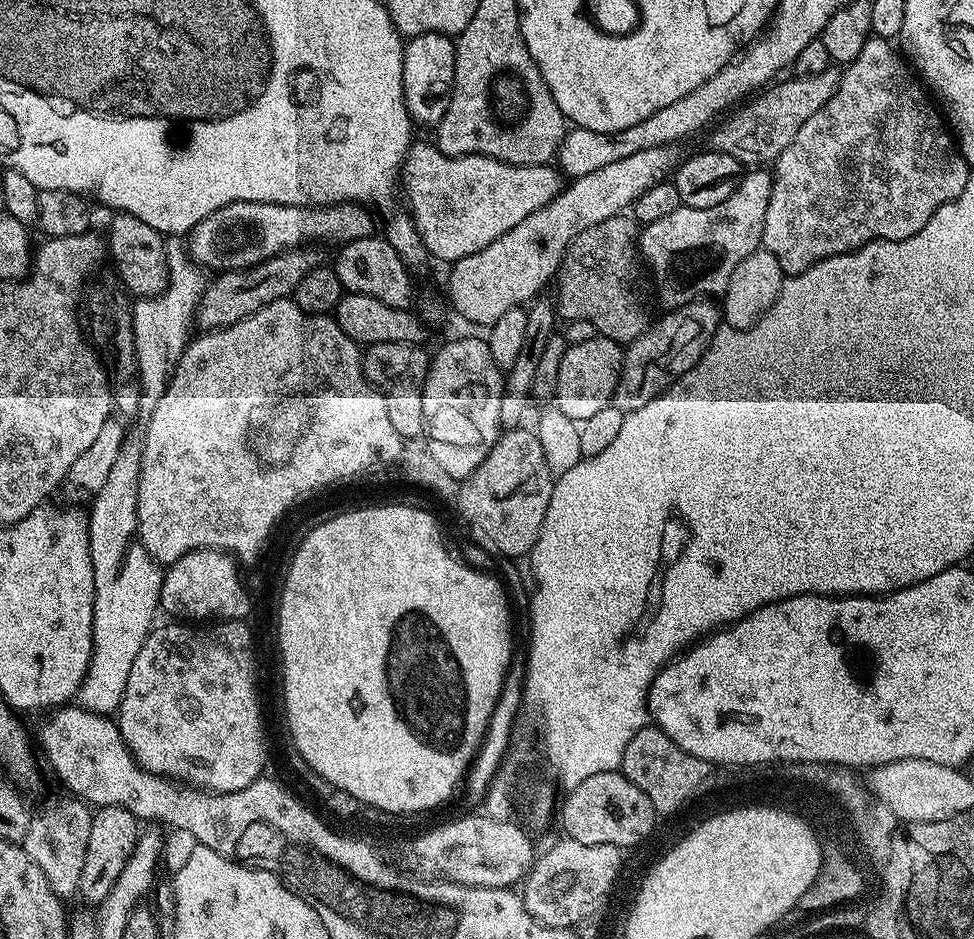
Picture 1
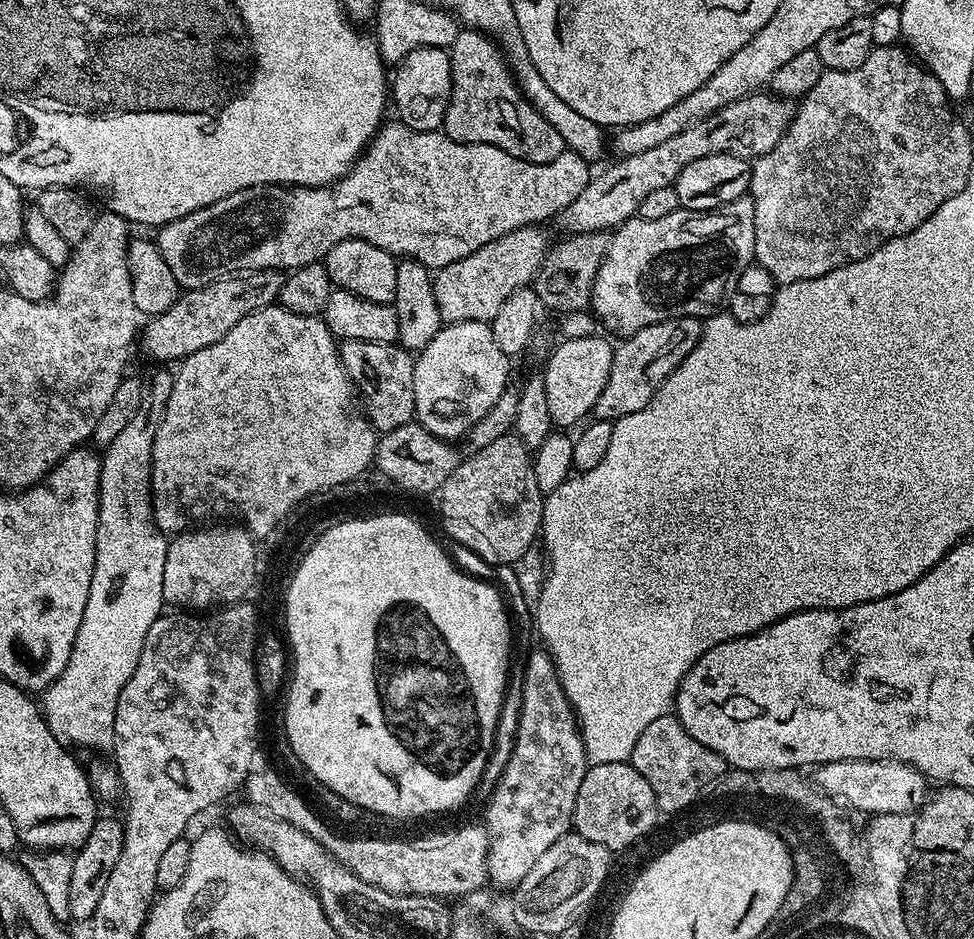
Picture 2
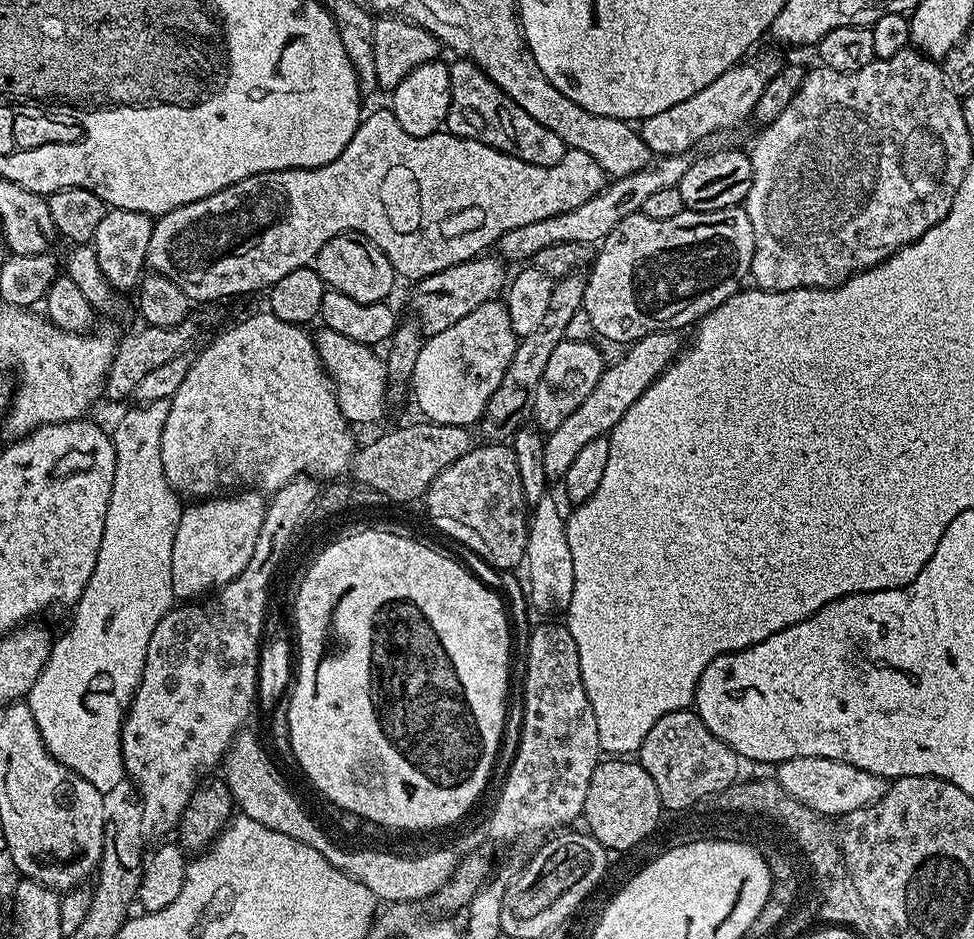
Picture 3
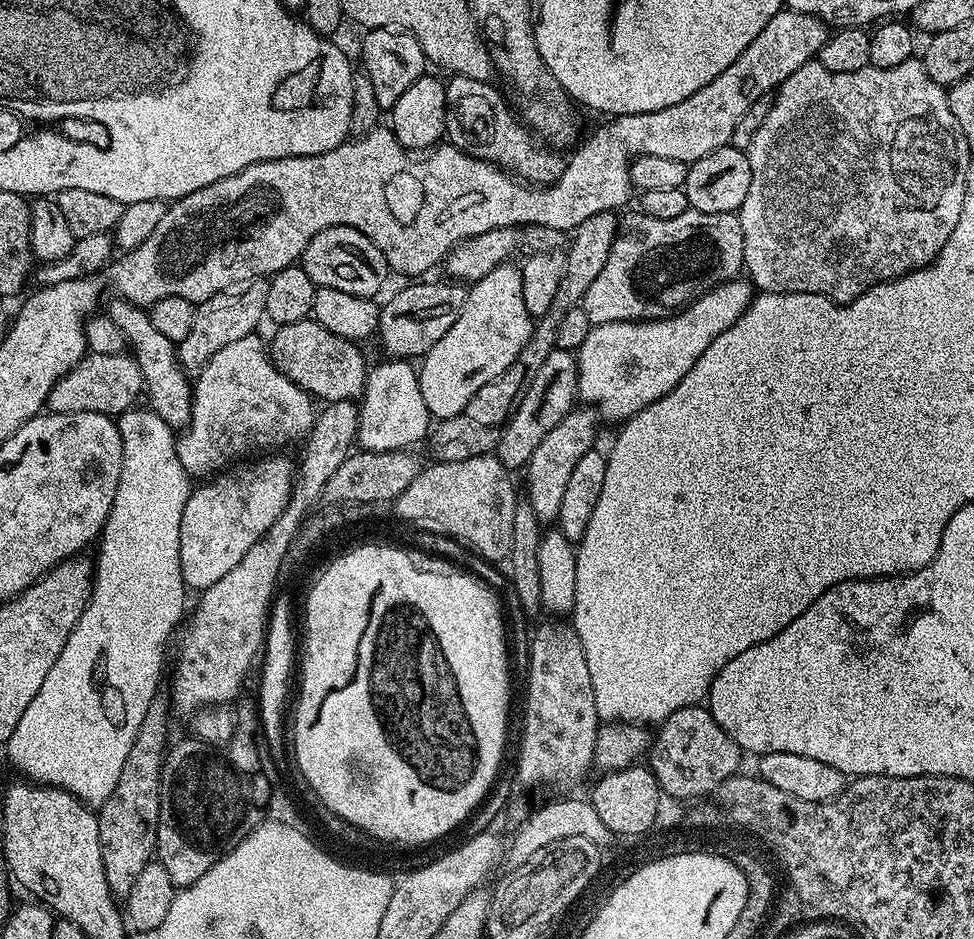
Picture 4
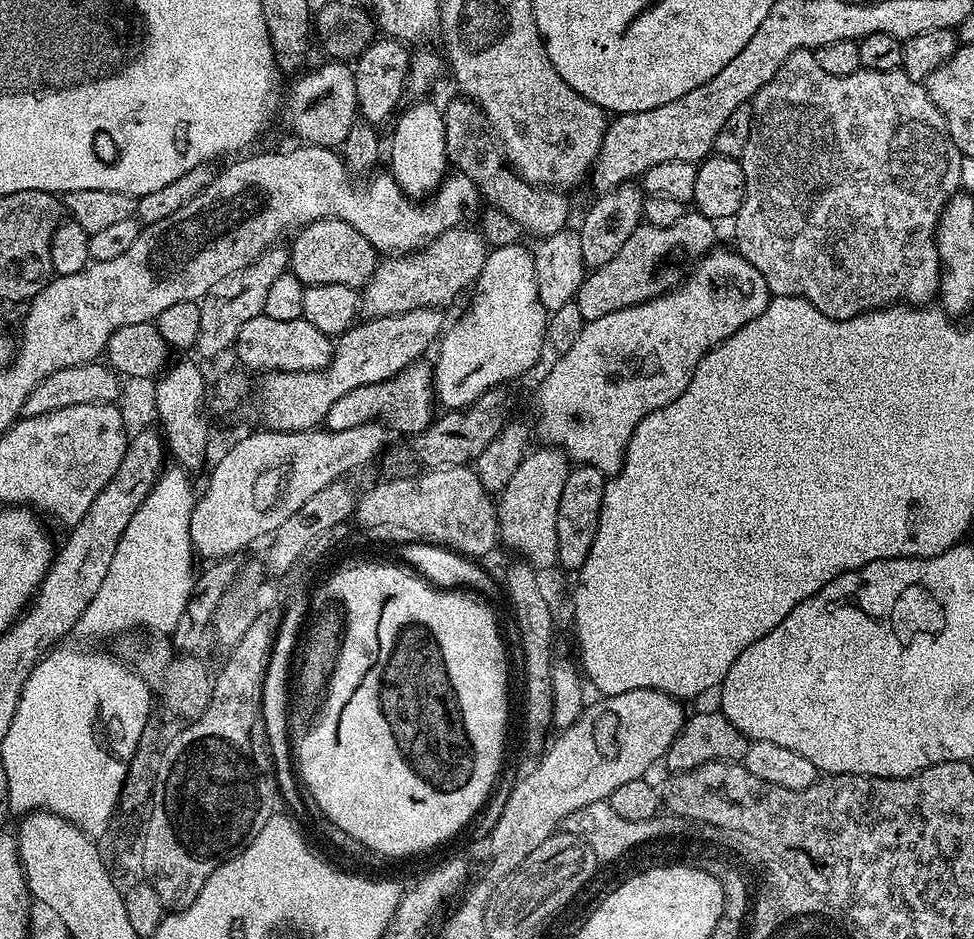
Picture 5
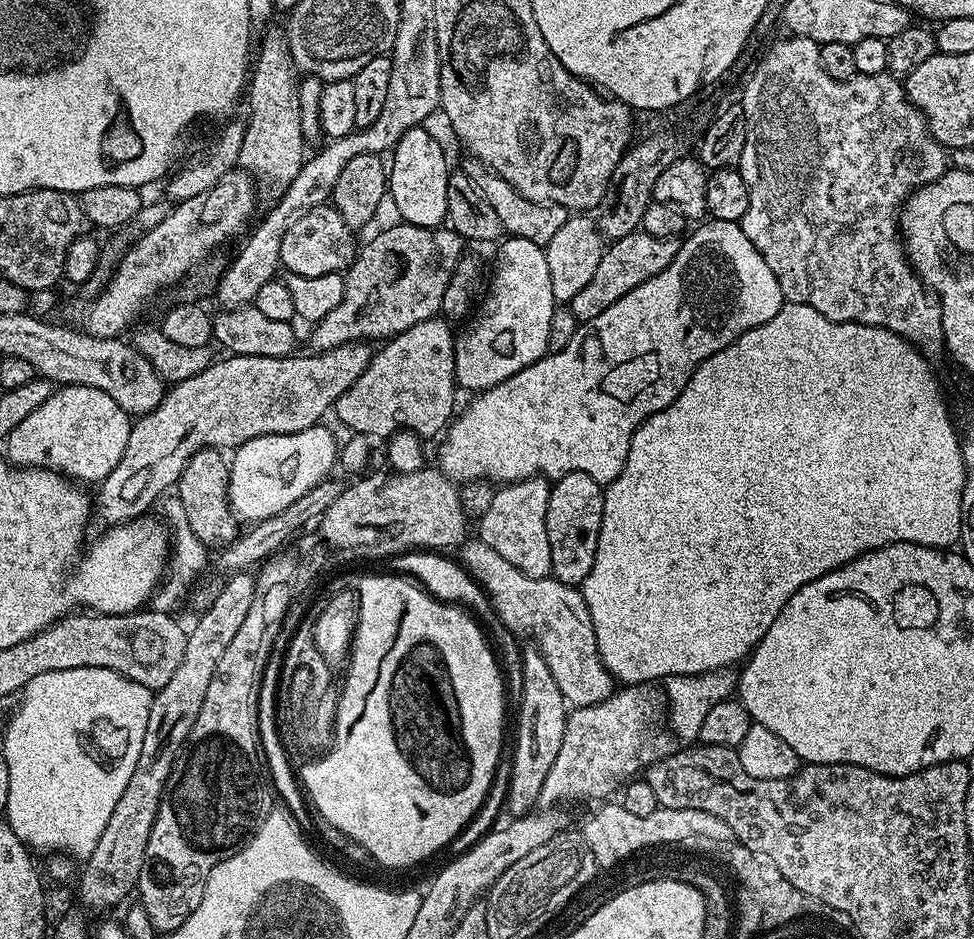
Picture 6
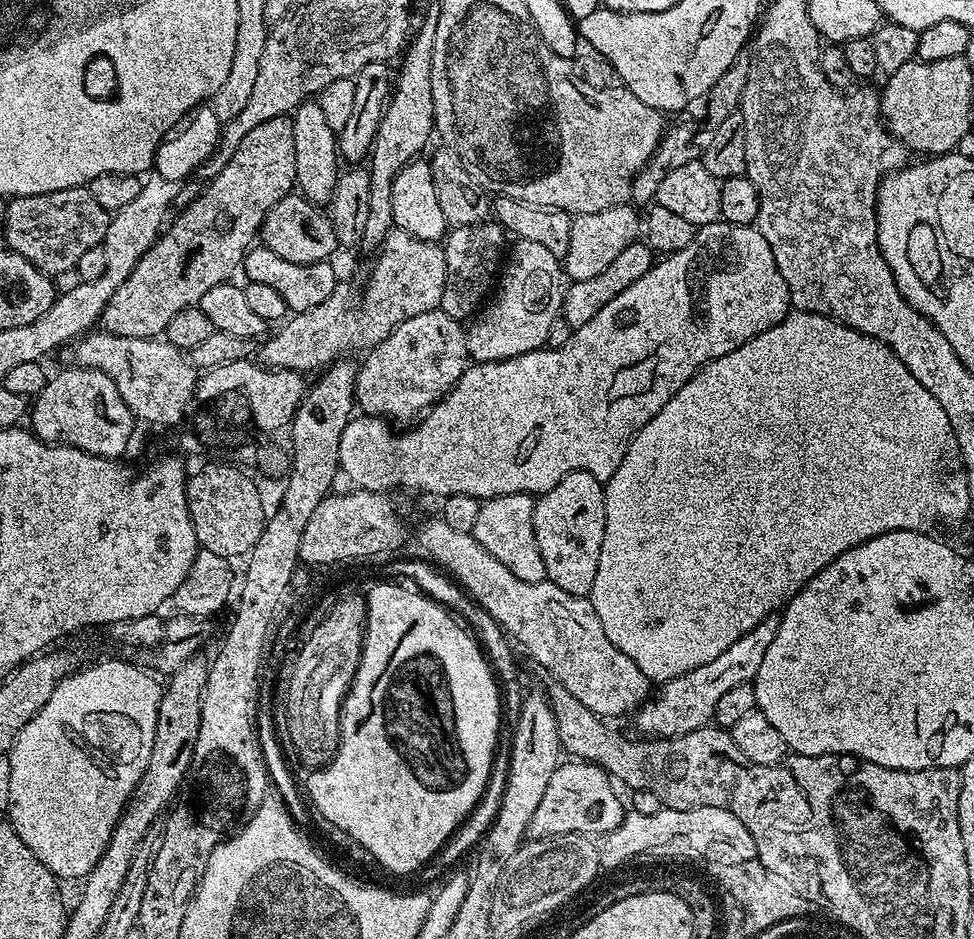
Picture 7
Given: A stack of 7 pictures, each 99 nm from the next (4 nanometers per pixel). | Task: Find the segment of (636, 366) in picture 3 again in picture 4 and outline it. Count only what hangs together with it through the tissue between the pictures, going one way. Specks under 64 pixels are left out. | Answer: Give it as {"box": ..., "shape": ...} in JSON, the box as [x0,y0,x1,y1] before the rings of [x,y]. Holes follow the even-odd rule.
{"box":[526,406,598,522],"shape":[[[576,406],[572,411],[538,442],[538,450],[529,458],[526,465],[528,472],[528,496],[526,503],[534,506],[534,514],[541,522],[547,520],[555,521],[562,510],[562,493],[566,491],[566,481],[570,479],[570,473],[574,471],[574,466],[582,458],[582,454],[593,451],[596,440],[596,420],[598,413],[591,406]]]}

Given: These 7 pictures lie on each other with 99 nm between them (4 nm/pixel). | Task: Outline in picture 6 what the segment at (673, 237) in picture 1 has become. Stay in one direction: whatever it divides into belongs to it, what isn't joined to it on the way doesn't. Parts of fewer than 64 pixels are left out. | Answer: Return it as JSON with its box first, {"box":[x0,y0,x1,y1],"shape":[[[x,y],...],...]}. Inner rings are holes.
{"box":[570,230,681,322],"shape":[[[637,230],[626,234],[626,238],[613,240],[607,245],[602,254],[602,262],[598,262],[598,270],[594,270],[594,278],[574,294],[570,302],[570,307],[576,319],[583,322],[590,318],[598,318],[602,310],[614,306],[618,298],[630,294],[634,286],[642,286],[642,282],[650,282],[654,274],[662,274],[670,262],[674,262],[676,251],[679,250],[681,241],[670,238],[654,238],[654,234],[646,234],[642,230]]]}

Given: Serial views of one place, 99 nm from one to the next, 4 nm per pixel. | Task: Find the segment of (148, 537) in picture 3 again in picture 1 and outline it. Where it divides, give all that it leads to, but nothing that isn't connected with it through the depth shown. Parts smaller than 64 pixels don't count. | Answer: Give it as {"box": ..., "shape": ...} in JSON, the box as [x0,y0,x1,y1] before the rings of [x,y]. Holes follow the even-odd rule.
{"box":[78,247,206,714],"shape":[[[169,247],[168,250],[168,285],[162,294],[140,298],[132,304],[132,333],[136,351],[136,376],[140,386],[141,421],[147,422],[152,417],[158,398],[172,380],[174,370],[188,347],[193,335],[196,308],[206,287],[205,269],[201,268],[183,247]],[[129,435],[125,439],[122,450],[118,450],[114,467],[110,469],[110,475],[106,478],[106,486],[102,486],[102,490],[98,490],[91,497],[92,512],[87,513],[94,566],[94,626],[92,627],[92,661],[78,693],[78,704],[88,712],[112,714],[119,709],[122,694],[126,690],[126,678],[130,678],[130,666],[134,666],[134,658],[138,658],[138,650],[142,650],[142,642],[146,642],[149,632],[152,631],[154,627],[152,619],[158,616],[160,607],[164,572],[161,565],[150,558],[150,554],[142,546],[140,537],[136,534],[138,478],[143,450],[144,441],[139,435]]]}

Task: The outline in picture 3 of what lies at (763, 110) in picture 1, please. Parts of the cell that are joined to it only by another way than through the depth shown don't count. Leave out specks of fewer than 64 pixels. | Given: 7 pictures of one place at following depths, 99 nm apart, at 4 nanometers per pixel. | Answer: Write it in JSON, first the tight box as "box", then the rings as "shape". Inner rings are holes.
{"box":[498,155,690,261],"shape":[[[687,155],[662,156],[651,166],[638,170],[634,174],[626,174],[611,182],[605,183],[602,191],[594,194],[590,202],[582,202],[574,210],[566,210],[562,214],[554,214],[550,218],[542,218],[542,222],[530,222],[526,226],[517,226],[515,230],[506,230],[498,242],[498,256],[501,261],[531,261],[546,246],[558,246],[558,242],[578,242],[589,246],[599,245],[630,214],[640,211],[642,202],[650,198],[658,190],[670,190],[679,185],[682,174],[686,174],[690,163]]]}

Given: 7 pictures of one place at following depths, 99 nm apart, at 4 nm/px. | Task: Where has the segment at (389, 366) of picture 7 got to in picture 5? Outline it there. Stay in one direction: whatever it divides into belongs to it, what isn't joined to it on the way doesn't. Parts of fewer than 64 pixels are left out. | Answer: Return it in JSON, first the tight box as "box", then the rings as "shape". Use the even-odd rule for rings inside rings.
{"box":[324,362,434,434],"shape":[[[415,362],[408,364],[388,380],[380,384],[362,386],[358,390],[350,390],[350,394],[342,394],[334,406],[330,406],[330,414],[326,414],[324,424],[329,433],[350,430],[350,426],[362,426],[376,421],[383,421],[389,429],[397,428],[400,432],[417,434],[427,428],[434,419],[434,368],[431,363]]]}

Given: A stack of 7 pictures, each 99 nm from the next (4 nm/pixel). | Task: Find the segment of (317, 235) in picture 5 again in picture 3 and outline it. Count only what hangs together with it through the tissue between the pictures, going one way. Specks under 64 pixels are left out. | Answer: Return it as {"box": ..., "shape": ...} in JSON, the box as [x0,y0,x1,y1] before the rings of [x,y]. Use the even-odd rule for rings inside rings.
{"box":[314,232,398,304],"shape":[[[343,232],[326,242],[322,250],[318,250],[314,261],[316,273],[323,278],[331,291],[347,294],[354,302],[382,304],[389,299],[392,287],[398,283],[396,271],[390,266],[386,254],[374,246],[359,232]]]}

